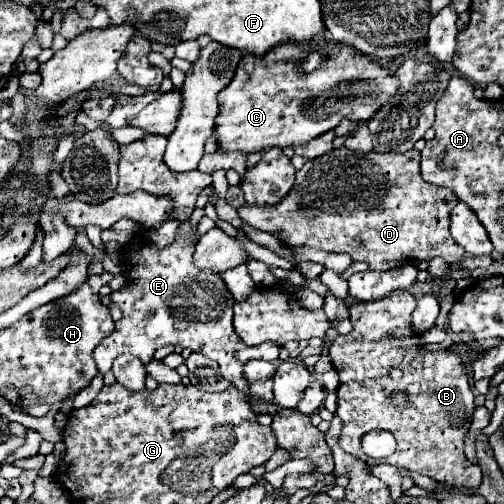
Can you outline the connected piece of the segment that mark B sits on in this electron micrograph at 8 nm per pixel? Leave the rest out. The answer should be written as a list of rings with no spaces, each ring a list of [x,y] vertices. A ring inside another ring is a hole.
[[[396,291],[384,299],[366,301],[366,303],[358,301],[348,307],[352,331],[346,335],[338,335],[328,349],[328,355],[342,379],[342,385],[338,387],[338,409],[336,409],[336,415],[342,421],[340,447],[346,453],[350,453],[366,463],[368,455],[362,451],[362,445],[360,445],[362,437],[374,429],[384,429],[396,437],[398,449],[390,457],[380,459],[380,463],[390,463],[396,467],[416,471],[416,473],[426,475],[444,485],[476,489],[482,481],[482,471],[478,465],[470,463],[464,457],[464,437],[470,429],[472,413],[476,409],[474,393],[470,389],[464,363],[452,351],[444,351],[444,349],[426,351],[424,349],[420,335],[410,327],[412,325],[410,317],[412,317],[414,307],[416,307],[416,299],[410,291]],[[394,369],[398,369],[402,373],[400,379],[392,379]],[[398,391],[408,397],[406,407],[392,403],[392,395]]]

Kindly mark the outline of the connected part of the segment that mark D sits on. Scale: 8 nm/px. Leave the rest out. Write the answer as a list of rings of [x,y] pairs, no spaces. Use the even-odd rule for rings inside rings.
[[[340,147],[306,161],[306,165],[296,171],[294,191],[290,191],[278,207],[244,205],[238,209],[238,215],[252,227],[286,239],[294,249],[312,247],[326,253],[348,253],[354,261],[368,263],[372,271],[388,271],[400,267],[402,263],[430,261],[434,257],[442,257],[448,263],[460,263],[464,251],[450,235],[450,211],[456,203],[458,199],[450,193],[450,189],[434,187],[422,179],[416,149],[410,149],[404,155],[380,155],[376,151],[356,153]]]

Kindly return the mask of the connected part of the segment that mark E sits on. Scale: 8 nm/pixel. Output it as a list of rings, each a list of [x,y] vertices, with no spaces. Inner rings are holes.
[[[196,227],[188,233],[188,237],[182,237],[180,231],[176,231],[174,241],[164,249],[144,243],[142,249],[128,255],[128,265],[124,271],[126,283],[122,289],[110,295],[112,301],[122,309],[124,317],[116,321],[116,331],[108,335],[94,351],[100,373],[110,371],[112,361],[122,353],[132,353],[146,365],[158,347],[182,345],[218,361],[222,377],[230,379],[234,387],[240,387],[240,391],[246,393],[246,381],[242,379],[244,363],[261,358],[269,362],[279,357],[278,345],[264,342],[250,346],[236,335],[232,325],[234,297],[230,295],[222,275],[208,269],[198,269],[194,265],[192,255],[198,239],[200,235]]]

